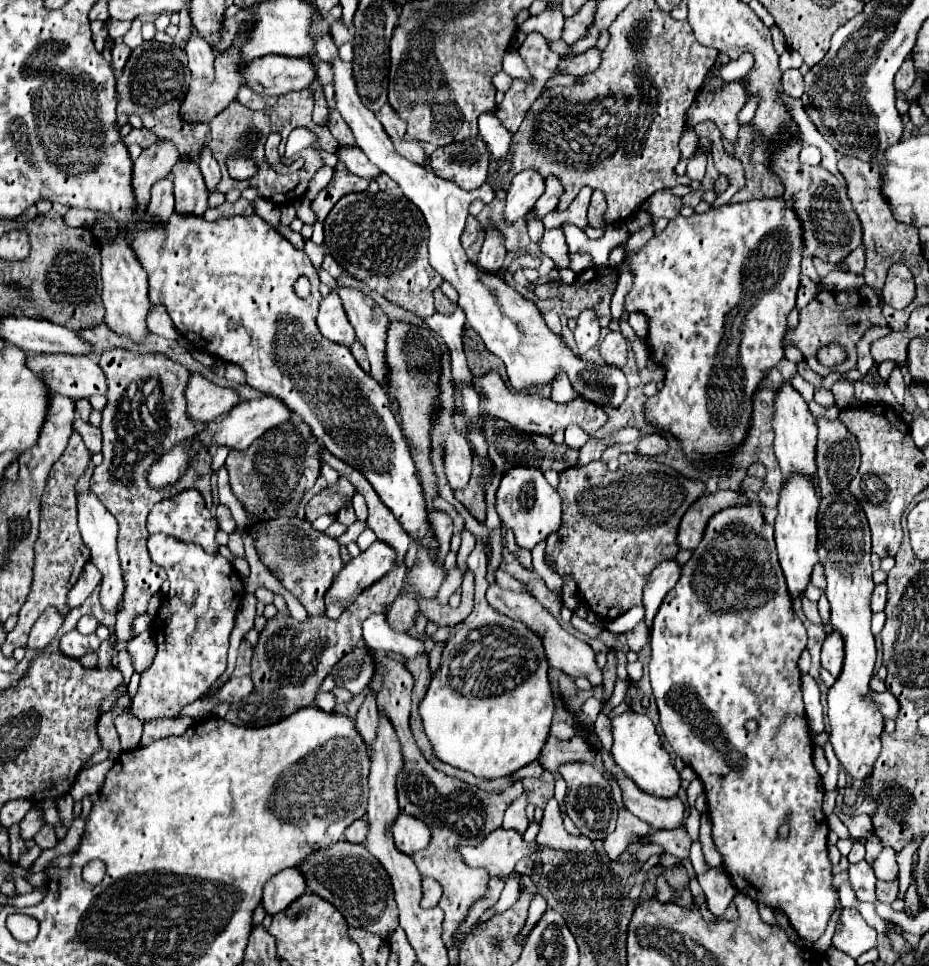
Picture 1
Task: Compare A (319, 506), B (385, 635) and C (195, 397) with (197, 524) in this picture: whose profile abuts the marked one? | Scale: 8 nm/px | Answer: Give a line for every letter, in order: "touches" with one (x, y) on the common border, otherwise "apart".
A: apart
B: apart
C: apart

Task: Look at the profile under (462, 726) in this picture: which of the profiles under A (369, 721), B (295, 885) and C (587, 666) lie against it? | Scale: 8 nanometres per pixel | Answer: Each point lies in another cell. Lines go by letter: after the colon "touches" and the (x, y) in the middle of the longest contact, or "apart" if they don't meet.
A: apart
B: apart
C: touches (521, 621)

